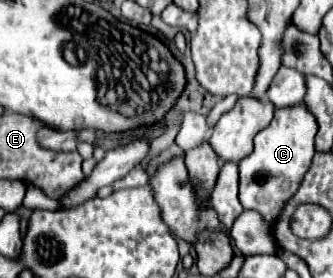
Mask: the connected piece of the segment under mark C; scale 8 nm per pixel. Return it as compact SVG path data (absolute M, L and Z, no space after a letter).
M304 103L276 109L272 123L262 129L254 137L254 151L240 161L240 203L244 209L258 211L268 225L268 235L278 251L278 243L274 237L274 225L288 199L298 191L304 175L310 169L314 157L314 135L316 135L316 119L304 111Z

